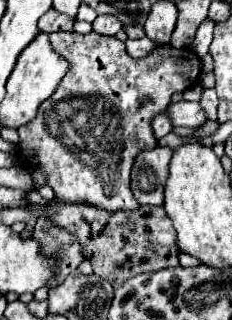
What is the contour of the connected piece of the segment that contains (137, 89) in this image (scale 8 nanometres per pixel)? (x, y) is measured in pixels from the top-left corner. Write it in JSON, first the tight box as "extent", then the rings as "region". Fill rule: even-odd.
{"extent":[17,31,201,211],"region":[[[95,31],[87,35],[51,33],[49,39],[53,41],[55,49],[65,59],[69,59],[71,67],[65,79],[55,89],[55,93],[49,99],[45,99],[45,103],[41,103],[37,117],[25,127],[17,129],[19,159],[37,161],[37,169],[45,173],[47,185],[55,191],[57,201],[89,201],[107,211],[137,209],[139,203],[133,199],[133,193],[129,189],[129,173],[133,167],[133,159],[141,151],[157,147],[157,139],[153,135],[151,123],[155,115],[159,115],[169,107],[173,93],[181,93],[197,85],[201,75],[199,57],[191,49],[175,49],[171,45],[159,45],[151,51],[151,55],[143,59],[133,59],[125,51],[125,45],[121,41],[109,35],[97,35]],[[27,149],[31,149],[37,157],[29,157]]]}

